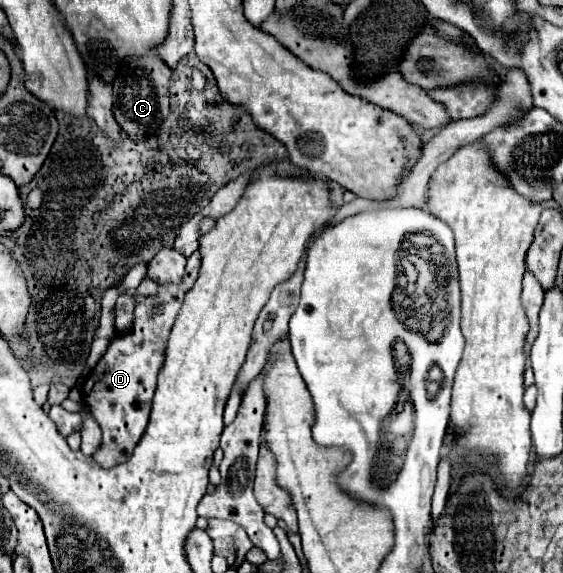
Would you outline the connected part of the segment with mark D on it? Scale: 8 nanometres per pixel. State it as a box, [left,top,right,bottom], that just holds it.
[83,249,201,469]

